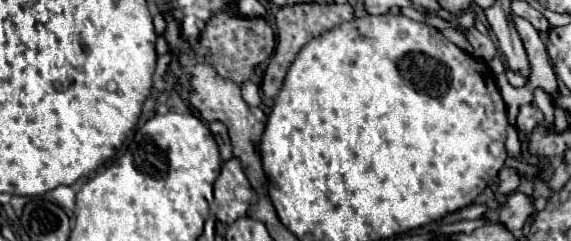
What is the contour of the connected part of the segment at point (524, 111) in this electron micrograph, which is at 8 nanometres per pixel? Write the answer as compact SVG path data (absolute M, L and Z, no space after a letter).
M520 105L518 117L516 117L516 129L528 135L532 131L532 125L536 125L536 121L544 121L542 111L536 105Z

